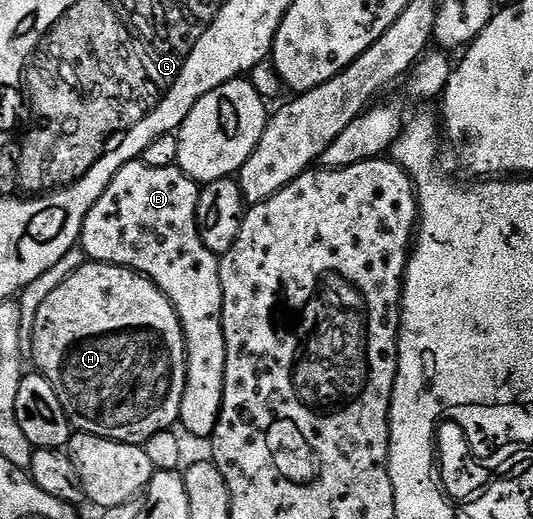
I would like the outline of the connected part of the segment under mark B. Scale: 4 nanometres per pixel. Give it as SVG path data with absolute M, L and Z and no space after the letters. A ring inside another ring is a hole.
M142 161L127 163L116 173L113 181L109 181L105 193L101 193L101 197L89 209L89 213L85 217L85 225L81 236L81 251L83 247L88 260L96 263L108 263L114 267L127 267L130 271L136 271L137 274L145 276L146 279L150 279L154 283L155 288L173 305L173 309L181 321L183 340L187 342L187 380L185 381L185 393L181 397L181 413L179 414L178 426L180 428L184 427L193 438L207 441L210 440L211 434L215 432L215 426L221 413L221 405L223 404L227 350L225 349L225 333L223 332L223 290L221 289L221 273L219 272L220 256L213 254L209 249L205 249L205 245L201 241L199 226L197 225L197 201L199 200L200 190L200 184L196 183L194 179L190 179L184 171L179 170L178 166L153 169L149 165L142 163Z

